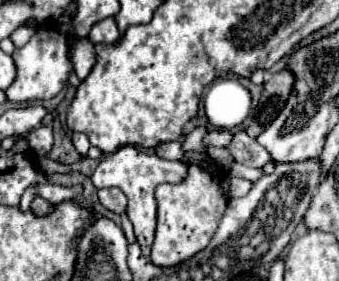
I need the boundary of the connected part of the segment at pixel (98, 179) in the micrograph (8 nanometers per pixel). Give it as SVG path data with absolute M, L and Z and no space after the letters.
M123 146L115 154L109 154L99 162L91 180L93 180L95 188L117 186L125 192L125 196L129 200L127 216L133 224L135 238L137 238L137 242L143 250L143 256L147 258L149 252L151 252L151 244L153 244L153 238L155 238L155 224L157 224L157 204L155 204L155 198L153 198L153 190L163 182L181 182L185 176L187 176L185 162L163 160L155 154L139 152L135 146Z

